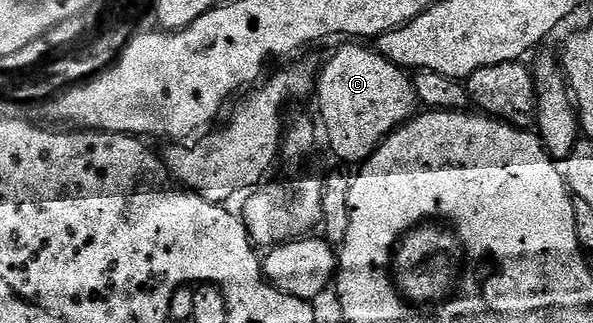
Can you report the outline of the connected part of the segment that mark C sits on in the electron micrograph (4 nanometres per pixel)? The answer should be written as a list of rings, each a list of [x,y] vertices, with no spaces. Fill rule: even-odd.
[[[344,43],[340,50],[324,65],[324,70],[318,73],[314,85],[315,96],[320,96],[320,117],[322,129],[328,132],[328,141],[332,149],[344,161],[363,163],[376,150],[380,142],[385,141],[394,130],[412,120],[418,109],[416,89],[412,85],[412,77],[400,66],[390,63],[375,48],[364,43]]]

